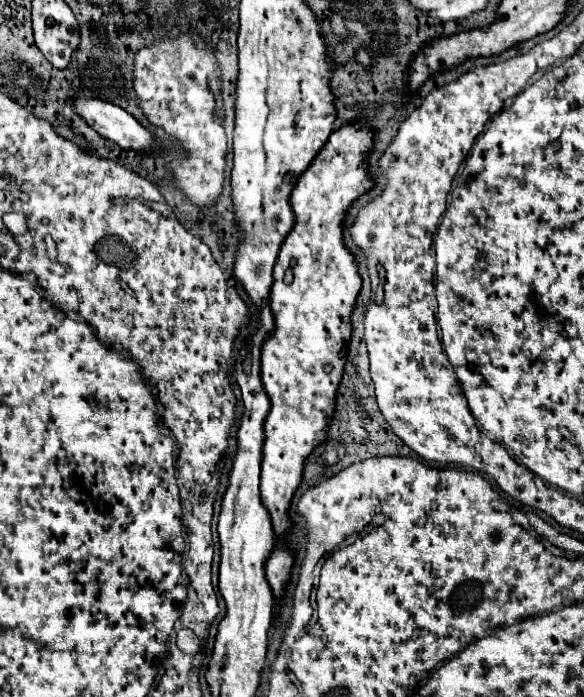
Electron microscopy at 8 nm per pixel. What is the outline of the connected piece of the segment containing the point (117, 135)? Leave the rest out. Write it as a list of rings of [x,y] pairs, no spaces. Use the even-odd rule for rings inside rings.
[[[88,96],[72,98],[72,106],[88,126],[124,150],[152,150],[154,136],[120,106]]]

